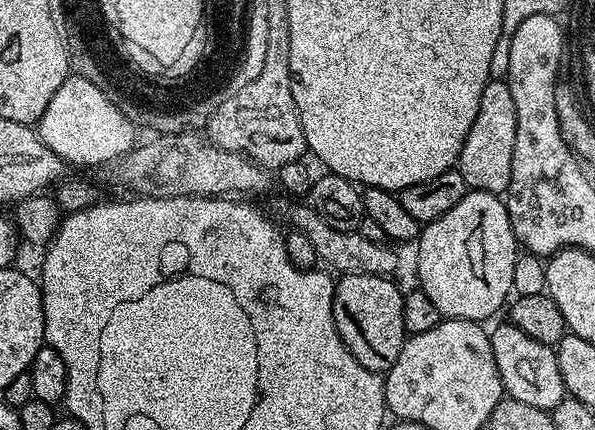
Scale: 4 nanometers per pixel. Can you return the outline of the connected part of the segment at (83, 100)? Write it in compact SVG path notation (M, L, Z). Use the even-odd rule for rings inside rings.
M75 75L52 94L52 102L48 102L48 110L44 110L36 131L44 144L52 150L57 147L70 160L103 159L107 154L122 152L122 147L129 143L124 121L108 110L107 100L98 96L95 88L83 86L82 79Z

